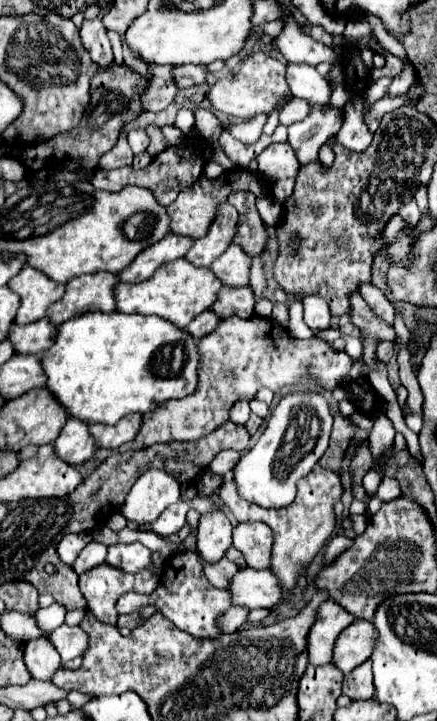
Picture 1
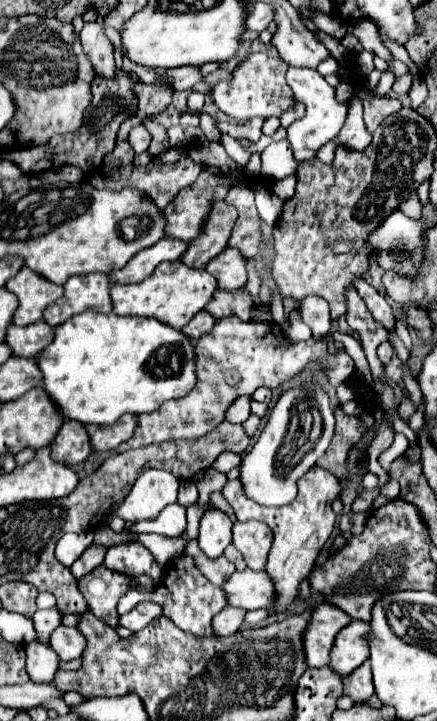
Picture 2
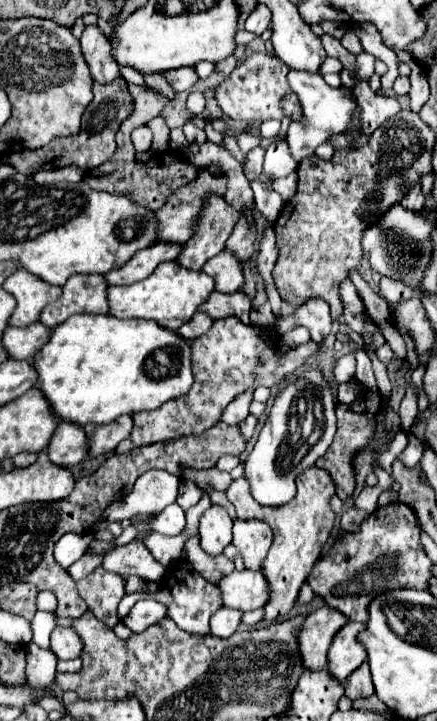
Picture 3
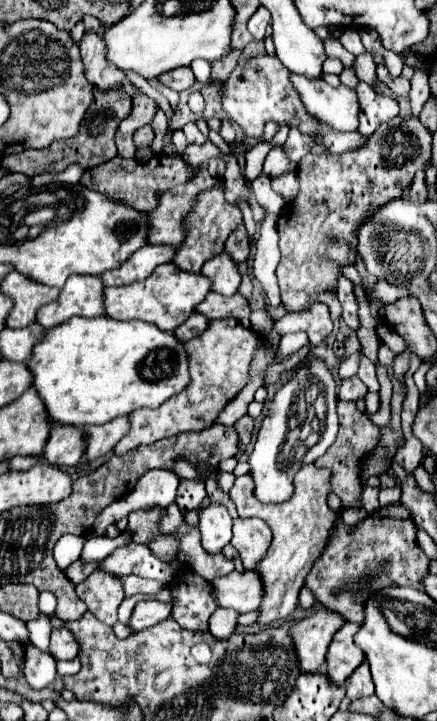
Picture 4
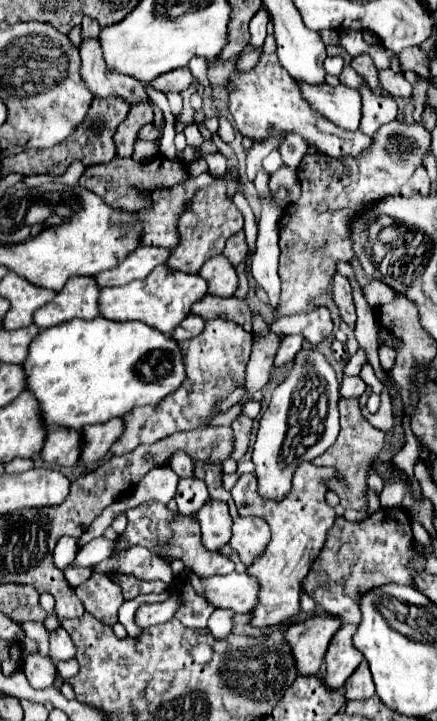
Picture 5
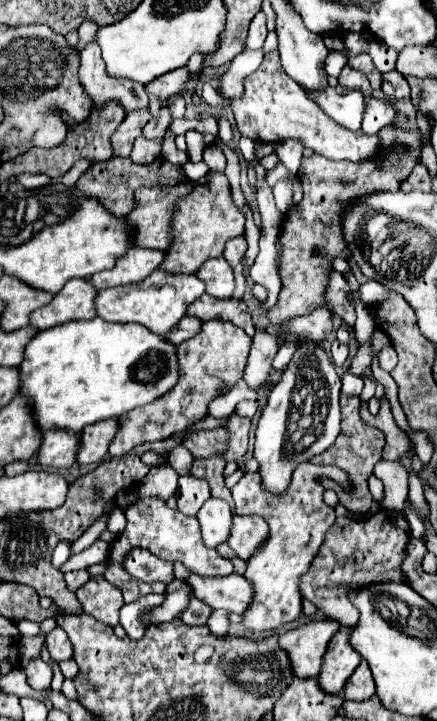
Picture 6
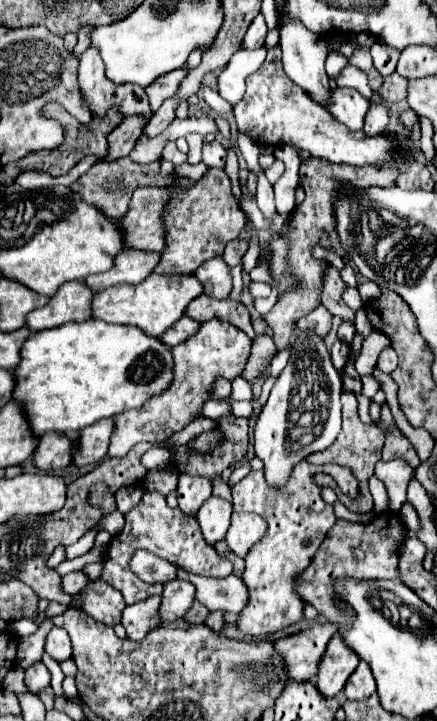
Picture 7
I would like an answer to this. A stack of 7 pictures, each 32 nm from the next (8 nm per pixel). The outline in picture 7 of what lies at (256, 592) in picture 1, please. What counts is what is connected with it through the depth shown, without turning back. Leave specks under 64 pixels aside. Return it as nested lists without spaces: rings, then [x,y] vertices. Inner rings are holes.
[[[180,572],[180,578],[192,580],[192,584],[196,586],[196,600],[204,604],[210,612],[222,610],[238,614],[248,600],[248,590],[234,574],[230,574],[228,578],[202,578]]]

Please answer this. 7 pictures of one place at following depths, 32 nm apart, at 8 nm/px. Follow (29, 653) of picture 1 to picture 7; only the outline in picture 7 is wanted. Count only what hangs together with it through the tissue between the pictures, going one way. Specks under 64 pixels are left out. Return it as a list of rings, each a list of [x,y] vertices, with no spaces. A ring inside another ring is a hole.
[[[38,662],[32,668],[28,668],[26,670],[26,676],[24,676],[24,684],[26,684],[26,688],[30,692],[44,690],[50,684],[50,672],[48,672],[48,668],[42,662]]]

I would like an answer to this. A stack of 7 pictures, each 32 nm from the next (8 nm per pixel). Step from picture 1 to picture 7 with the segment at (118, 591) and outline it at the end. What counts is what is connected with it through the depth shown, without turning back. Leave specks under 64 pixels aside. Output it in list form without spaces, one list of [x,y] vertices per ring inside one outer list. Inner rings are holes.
[[[102,580],[90,582],[82,590],[82,598],[84,598],[82,610],[90,614],[94,620],[108,626],[116,626],[120,622],[122,610],[126,608],[126,602],[120,596],[120,592],[116,592],[116,588],[112,588],[110,584],[104,584]]]

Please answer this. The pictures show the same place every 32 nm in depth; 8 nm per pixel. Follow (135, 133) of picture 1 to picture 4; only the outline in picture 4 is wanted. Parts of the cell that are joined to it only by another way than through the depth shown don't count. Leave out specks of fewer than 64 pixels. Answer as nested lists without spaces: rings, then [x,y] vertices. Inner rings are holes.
[[[142,126],[142,128],[140,128],[140,132],[136,132],[136,136],[134,136],[136,146],[152,144],[152,140],[154,140],[154,130],[152,130],[150,126]]]

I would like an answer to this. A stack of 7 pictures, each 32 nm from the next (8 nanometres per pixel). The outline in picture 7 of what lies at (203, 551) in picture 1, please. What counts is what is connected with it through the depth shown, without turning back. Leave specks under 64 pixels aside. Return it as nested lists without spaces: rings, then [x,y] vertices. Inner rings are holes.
[[[210,496],[202,508],[198,510],[196,518],[200,522],[202,534],[208,540],[208,544],[216,544],[218,540],[224,540],[224,532],[228,532],[232,514],[232,504],[228,500]]]

